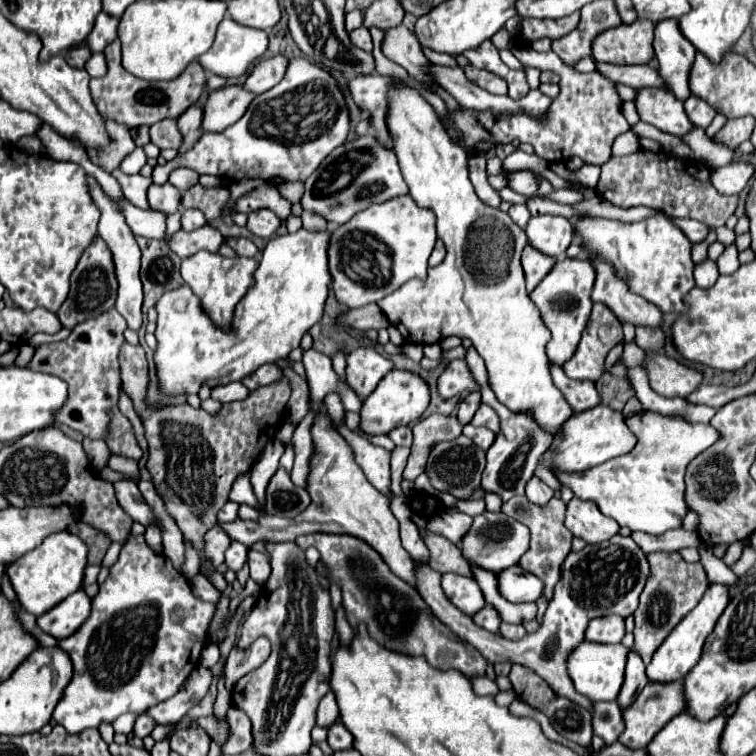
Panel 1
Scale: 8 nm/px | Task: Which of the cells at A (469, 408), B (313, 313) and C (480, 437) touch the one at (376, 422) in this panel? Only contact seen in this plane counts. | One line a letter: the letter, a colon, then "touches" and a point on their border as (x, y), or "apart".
A: apart
B: apart
C: apart

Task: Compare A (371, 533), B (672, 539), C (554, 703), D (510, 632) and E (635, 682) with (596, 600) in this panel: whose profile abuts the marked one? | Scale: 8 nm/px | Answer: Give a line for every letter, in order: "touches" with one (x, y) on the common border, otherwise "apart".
A: touches (413, 572)
B: touches (637, 544)
C: touches (552, 688)
D: touches (509, 638)
E: apart

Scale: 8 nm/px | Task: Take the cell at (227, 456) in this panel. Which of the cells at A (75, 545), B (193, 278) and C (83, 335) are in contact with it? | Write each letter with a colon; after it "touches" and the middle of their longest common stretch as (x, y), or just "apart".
A: apart
B: apart
C: touches (119, 366)

